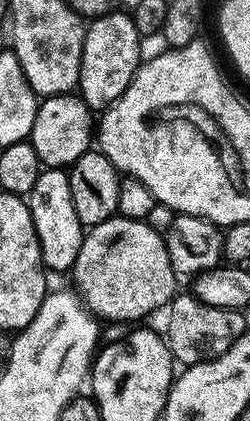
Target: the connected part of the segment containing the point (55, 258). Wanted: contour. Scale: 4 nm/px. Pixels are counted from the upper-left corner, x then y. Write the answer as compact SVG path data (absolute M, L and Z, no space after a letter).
M64 169L41 170L34 189L26 196L30 217L38 233L38 245L42 249L42 261L49 272L71 272L74 261L78 261L78 249L82 249L85 228L78 221L78 212L74 210L74 197L70 197L70 181Z

